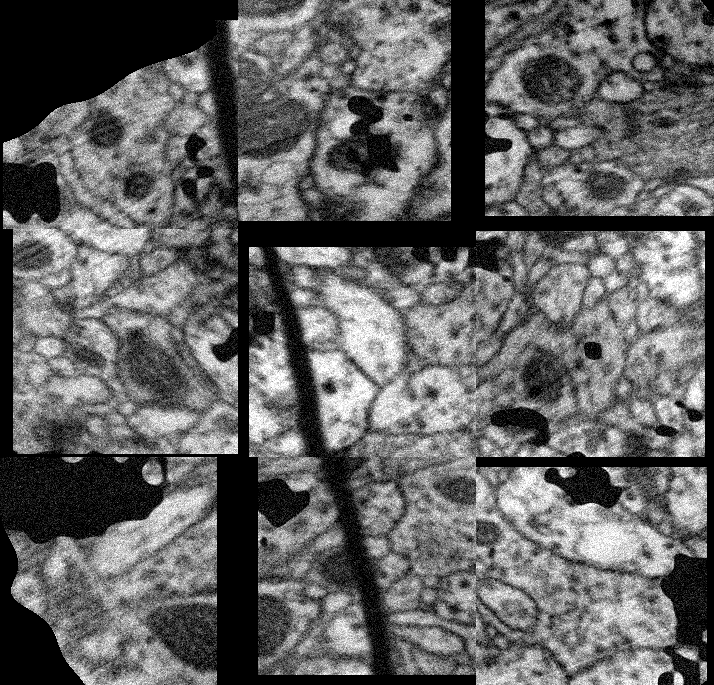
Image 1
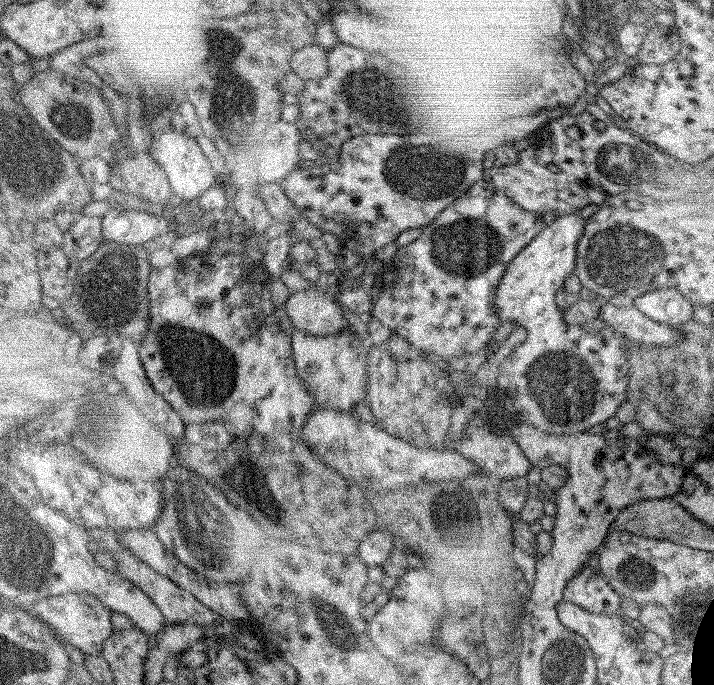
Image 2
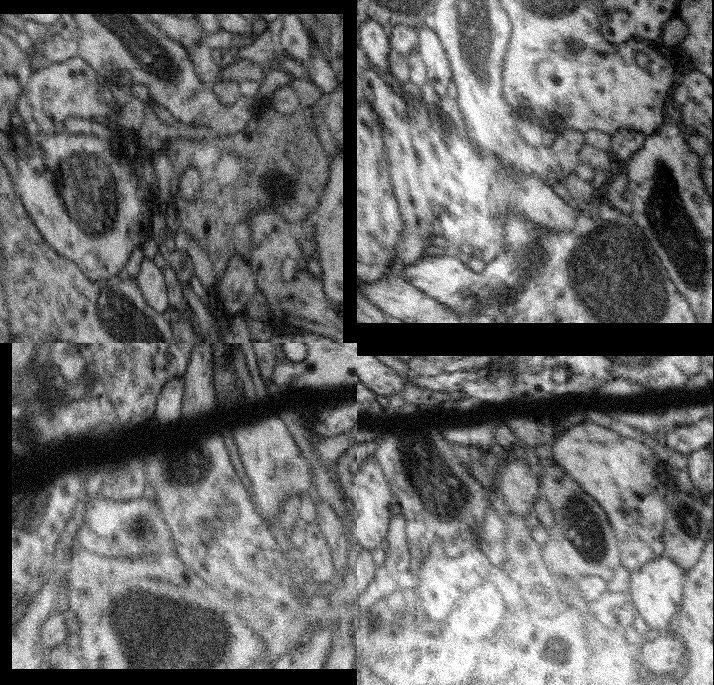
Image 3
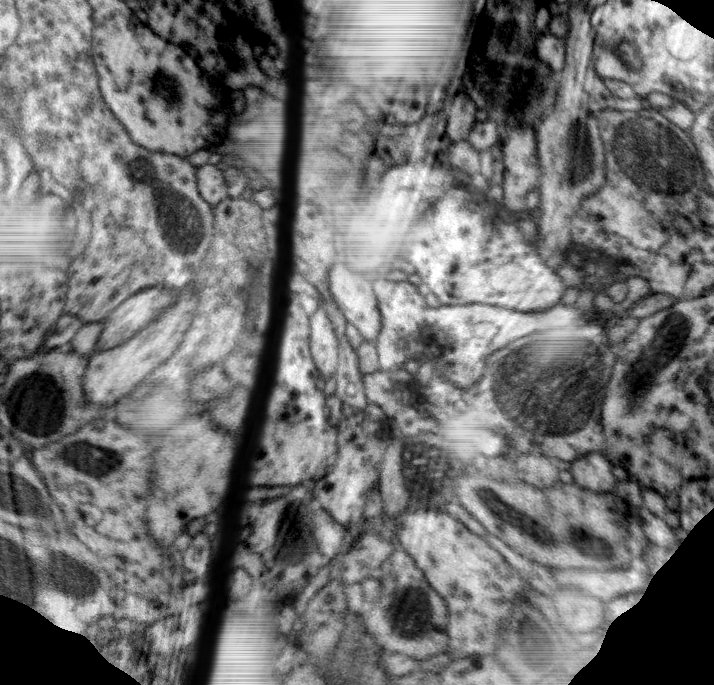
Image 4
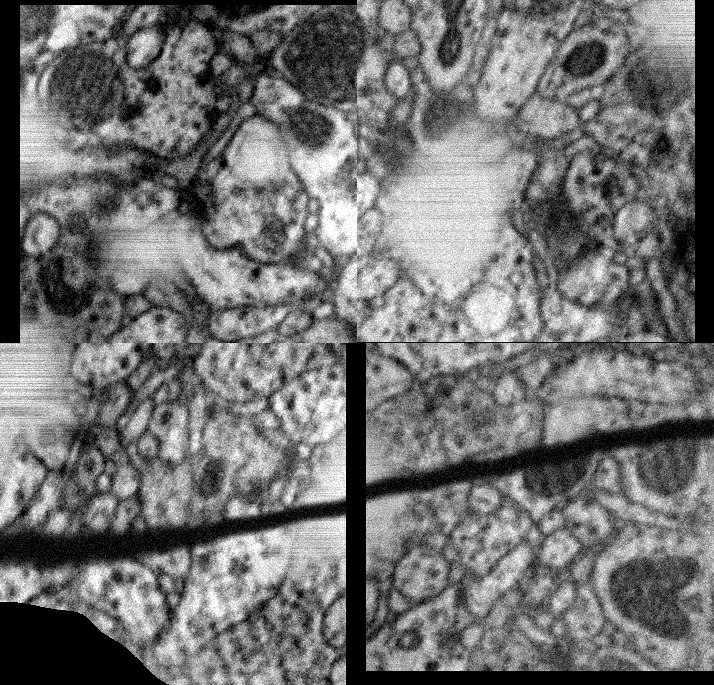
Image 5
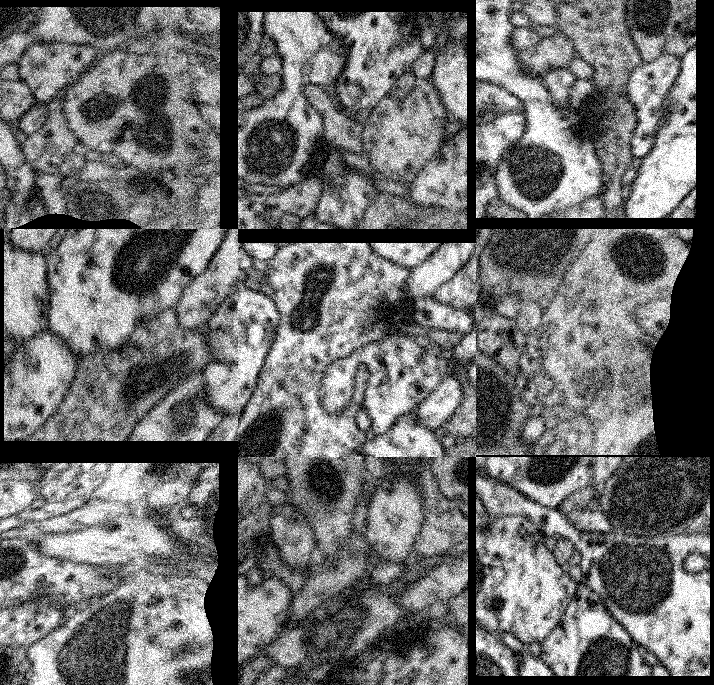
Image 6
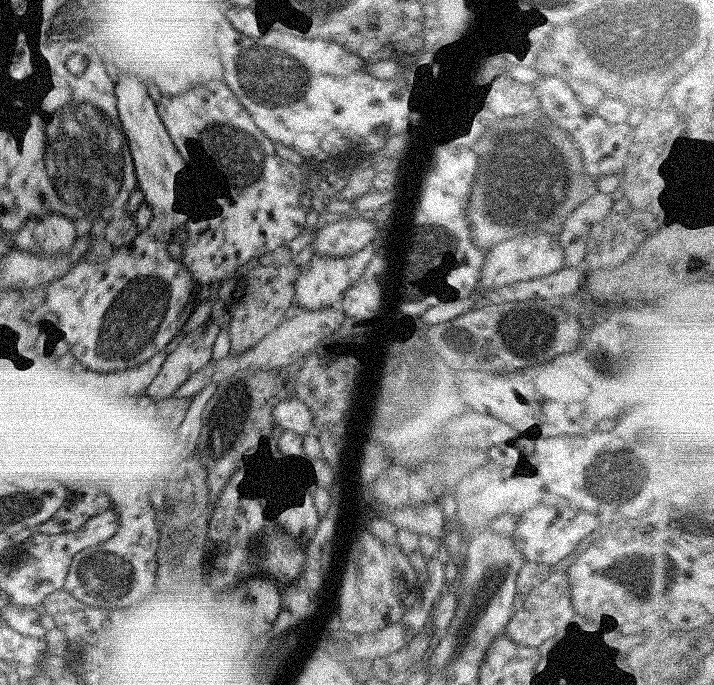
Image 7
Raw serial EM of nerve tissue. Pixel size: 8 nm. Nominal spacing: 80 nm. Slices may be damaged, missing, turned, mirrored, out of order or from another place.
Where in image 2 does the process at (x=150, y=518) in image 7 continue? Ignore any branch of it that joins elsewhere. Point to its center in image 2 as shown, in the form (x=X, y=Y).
(x=551, y=667)

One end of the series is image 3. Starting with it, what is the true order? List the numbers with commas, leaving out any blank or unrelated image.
3, 4, 5, 1, 6, 2, 7

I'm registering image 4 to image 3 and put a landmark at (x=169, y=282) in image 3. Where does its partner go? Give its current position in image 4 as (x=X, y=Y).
(x=232, y=189)

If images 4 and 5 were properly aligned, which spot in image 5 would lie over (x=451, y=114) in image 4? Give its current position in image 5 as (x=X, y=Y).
(x=147, y=286)

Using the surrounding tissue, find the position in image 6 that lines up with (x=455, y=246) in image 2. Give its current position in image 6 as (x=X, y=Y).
(x=611, y=671)

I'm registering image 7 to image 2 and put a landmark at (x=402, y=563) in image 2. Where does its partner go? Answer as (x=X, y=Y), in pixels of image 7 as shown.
(x=282, y=439)

